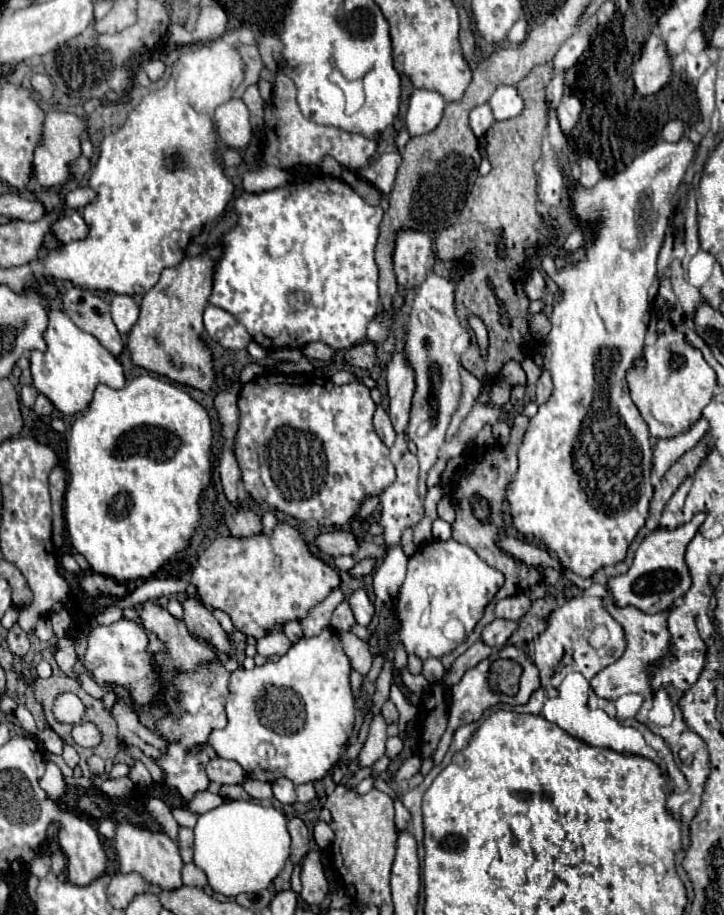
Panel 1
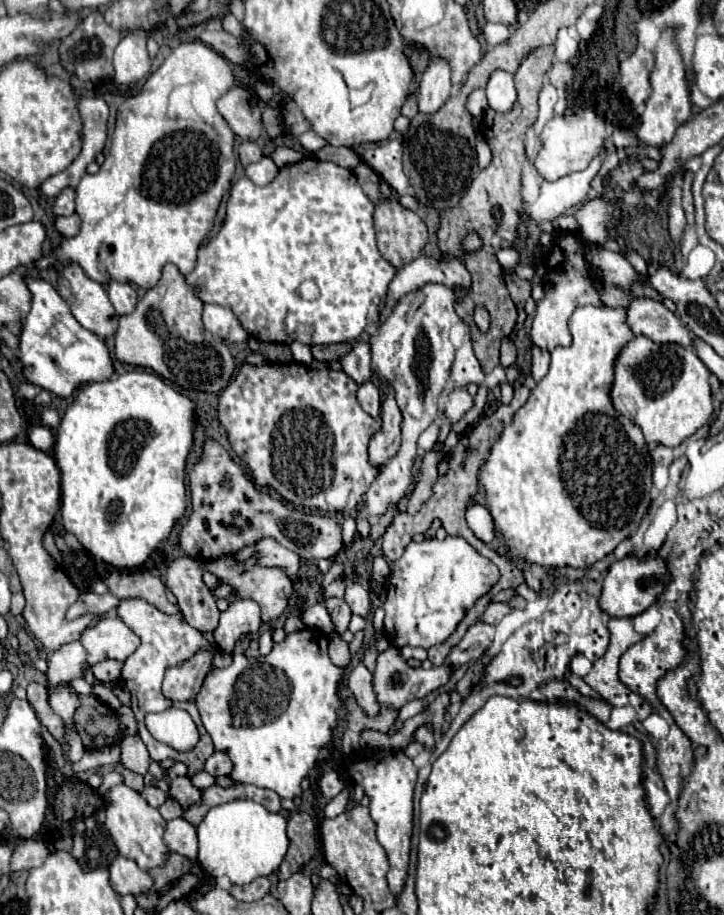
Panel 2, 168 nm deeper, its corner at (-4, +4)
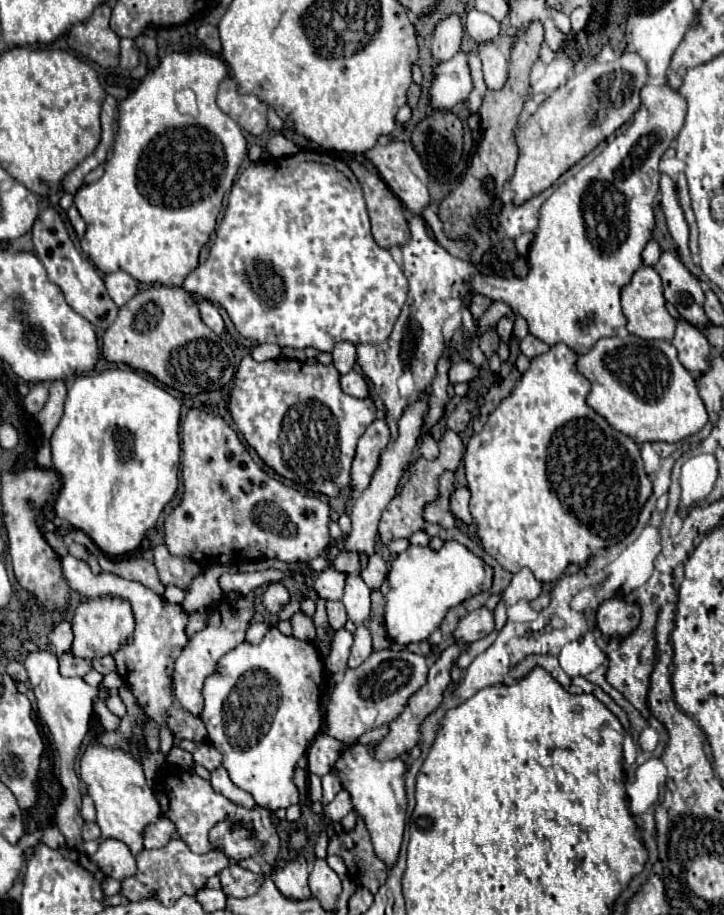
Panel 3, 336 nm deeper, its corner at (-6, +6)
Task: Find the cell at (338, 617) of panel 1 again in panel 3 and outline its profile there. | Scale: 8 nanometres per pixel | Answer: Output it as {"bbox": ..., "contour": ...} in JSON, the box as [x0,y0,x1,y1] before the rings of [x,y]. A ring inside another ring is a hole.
{"bbox":[327,602,347,630],"contour":[[[327,602],[327,618],[333,630],[341,630],[347,622],[347,612],[341,602]]]}

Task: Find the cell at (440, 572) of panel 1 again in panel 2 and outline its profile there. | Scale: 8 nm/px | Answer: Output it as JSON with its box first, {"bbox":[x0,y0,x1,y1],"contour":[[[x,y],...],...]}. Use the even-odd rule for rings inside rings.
{"bbox":[385,536,499,648],"contour":[[[447,536],[445,540],[411,542],[403,556],[393,564],[385,600],[385,636],[391,646],[425,648],[445,642],[469,606],[485,596],[499,580],[497,566],[481,556],[465,538]]]}

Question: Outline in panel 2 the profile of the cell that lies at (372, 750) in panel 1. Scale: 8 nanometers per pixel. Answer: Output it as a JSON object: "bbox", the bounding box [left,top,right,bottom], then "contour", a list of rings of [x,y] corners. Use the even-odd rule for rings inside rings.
{"bbox":[347,666,381,718],"contour":[[[355,666],[351,676],[347,678],[347,686],[353,692],[359,708],[365,712],[365,716],[373,718],[381,714],[381,706],[377,706],[377,694],[373,694],[373,674],[363,666]]]}

